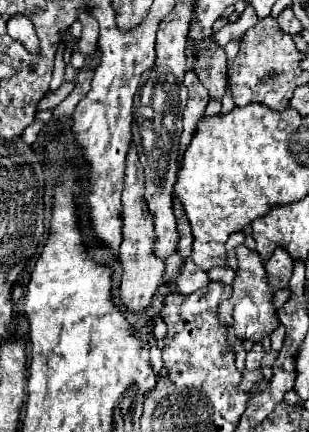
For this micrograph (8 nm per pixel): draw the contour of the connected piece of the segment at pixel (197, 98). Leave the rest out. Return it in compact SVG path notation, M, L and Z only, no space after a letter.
M195 73L185 75L185 87L189 89L189 101L187 101L185 111L183 111L183 133L181 133L181 141L179 141L179 153L181 155L179 155L179 161L177 161L179 165L181 165L181 159L183 159L183 153L185 153L187 145L191 143L191 137L195 135L197 123L203 117L207 101L209 101L209 93L201 85L199 77L195 77Z

